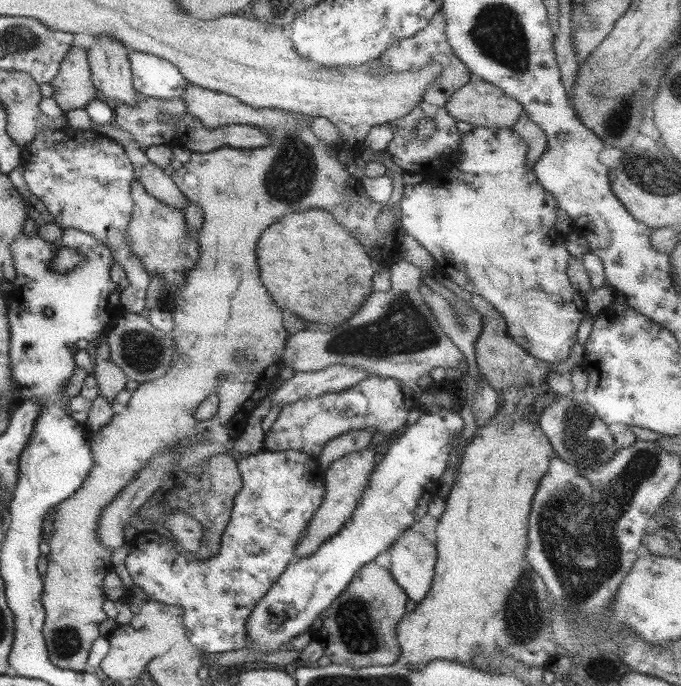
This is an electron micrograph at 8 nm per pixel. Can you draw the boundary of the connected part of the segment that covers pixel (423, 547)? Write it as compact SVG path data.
M406 529L388 549L388 573L407 598L418 603L431 586L436 547L419 533Z

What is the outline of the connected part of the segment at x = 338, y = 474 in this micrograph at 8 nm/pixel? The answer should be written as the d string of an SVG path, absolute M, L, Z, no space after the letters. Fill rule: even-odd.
M370 448L358 450L344 454L342 457L336 458L324 471L325 494L319 505L319 509L315 511L315 515L307 524L307 534L303 537L299 545L295 546L294 560L305 558L322 543L328 540L331 535L335 535L351 517L351 513L355 511L361 495L368 483L368 476L374 470L378 456Z

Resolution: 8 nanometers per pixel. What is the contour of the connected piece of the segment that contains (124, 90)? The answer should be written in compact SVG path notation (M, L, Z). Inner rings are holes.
M96 36L86 50L90 79L99 97L112 105L122 102L136 104L132 87L132 74L126 48L110 36Z

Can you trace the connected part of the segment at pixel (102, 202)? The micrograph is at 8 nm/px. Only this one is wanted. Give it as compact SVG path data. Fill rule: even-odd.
M64 126L61 129L43 127L33 135L20 151L20 166L23 169L23 178L28 191L36 196L47 212L54 218L53 222L61 229L81 230L95 241L107 247L110 251L112 263L117 263L125 273L129 286L120 291L118 300L120 307L127 312L144 315L145 298L149 275L145 272L143 264L135 254L131 254L131 248L125 242L125 229L129 223L132 211L132 198L130 197L130 182L135 180L134 168L121 145L107 138L99 132L82 131Z

